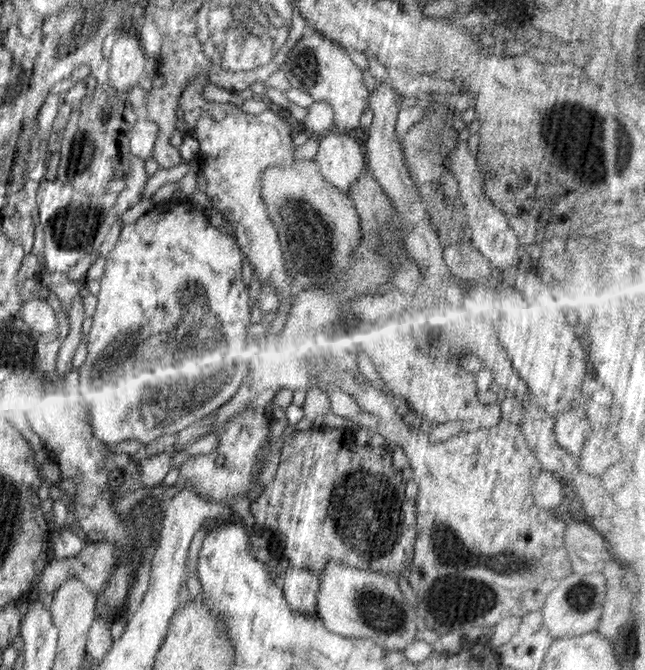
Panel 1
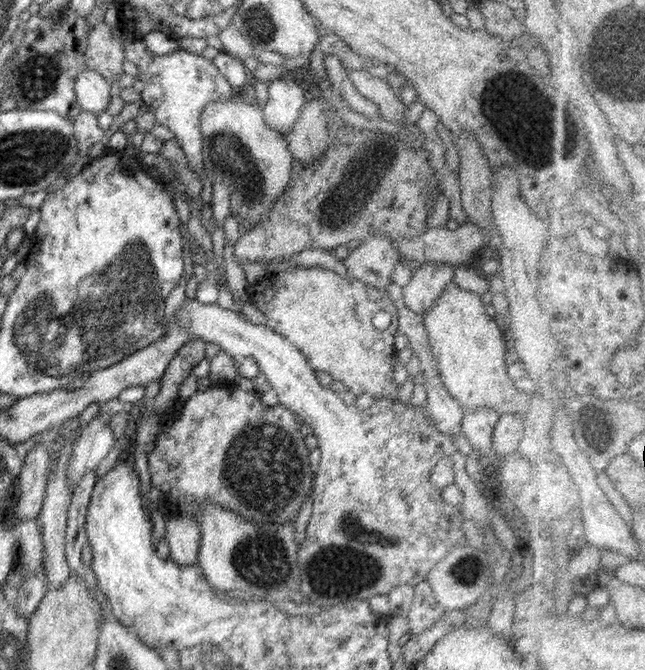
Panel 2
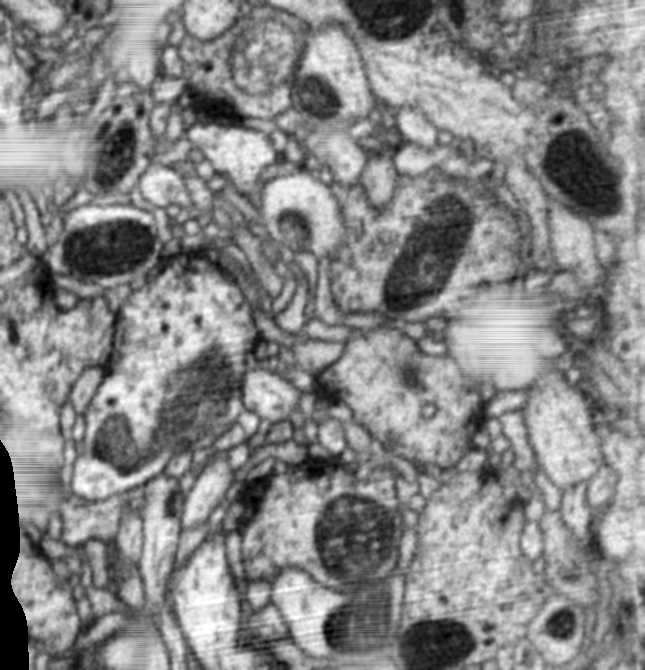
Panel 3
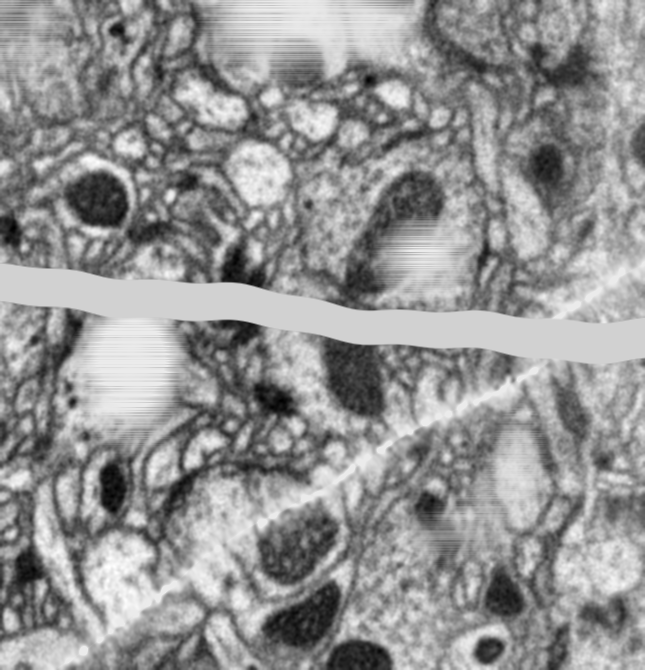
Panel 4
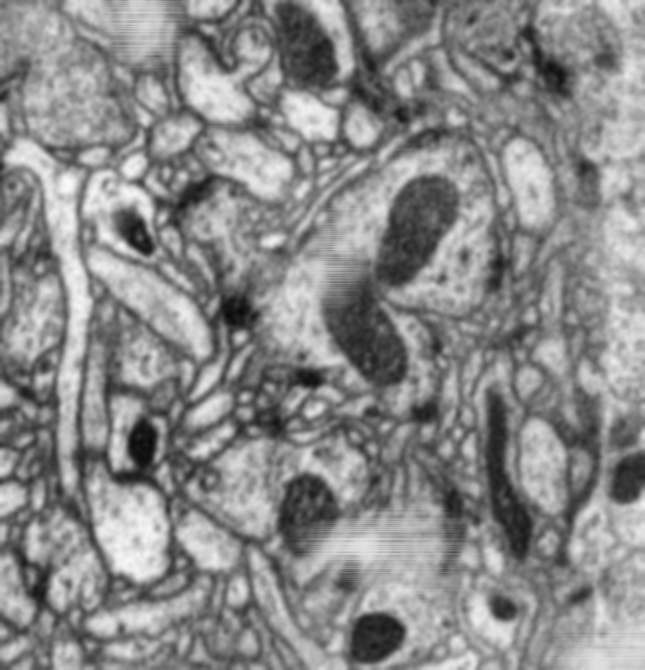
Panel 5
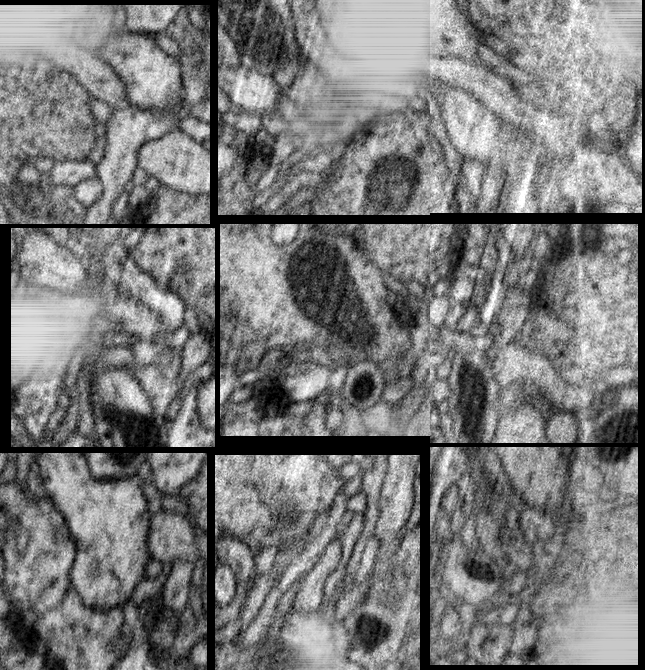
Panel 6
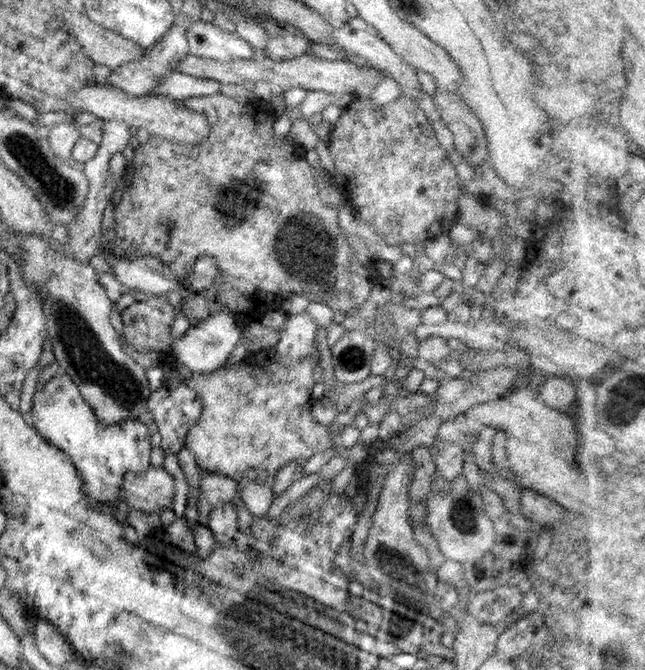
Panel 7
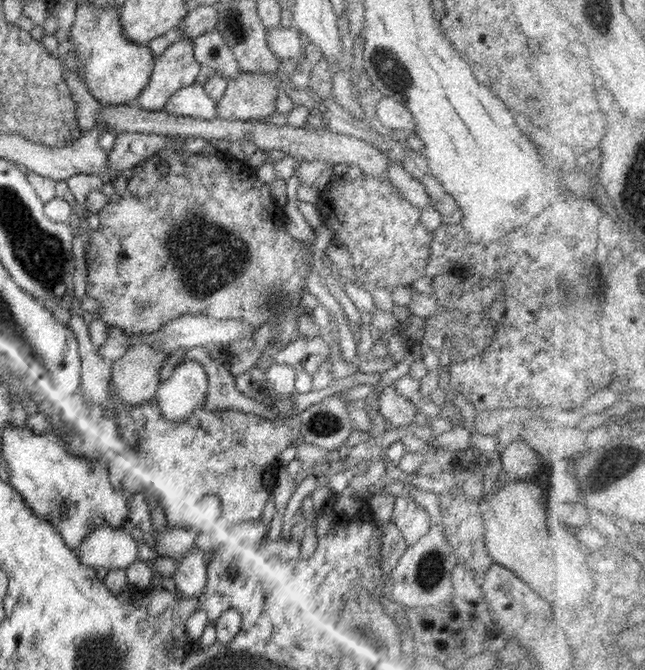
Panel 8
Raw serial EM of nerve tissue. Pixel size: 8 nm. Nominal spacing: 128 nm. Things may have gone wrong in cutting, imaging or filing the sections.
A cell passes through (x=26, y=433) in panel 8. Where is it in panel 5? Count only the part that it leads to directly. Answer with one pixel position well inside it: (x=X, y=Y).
(x=129, y=520)

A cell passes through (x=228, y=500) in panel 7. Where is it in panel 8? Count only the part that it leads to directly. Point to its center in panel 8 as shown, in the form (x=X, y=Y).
(x=174, y=542)

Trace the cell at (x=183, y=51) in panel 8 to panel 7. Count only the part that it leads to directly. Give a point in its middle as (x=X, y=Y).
(x=139, y=78)

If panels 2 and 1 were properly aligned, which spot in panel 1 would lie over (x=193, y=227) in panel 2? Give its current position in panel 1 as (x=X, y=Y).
(x=253, y=276)

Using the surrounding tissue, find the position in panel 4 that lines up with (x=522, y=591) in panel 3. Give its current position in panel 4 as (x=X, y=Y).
(x=460, y=621)

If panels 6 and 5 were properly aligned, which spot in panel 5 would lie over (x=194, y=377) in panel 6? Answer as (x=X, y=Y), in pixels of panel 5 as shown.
(x=202, y=367)

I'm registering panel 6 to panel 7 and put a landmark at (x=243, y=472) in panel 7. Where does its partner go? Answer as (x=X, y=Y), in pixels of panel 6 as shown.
(x=239, y=519)

